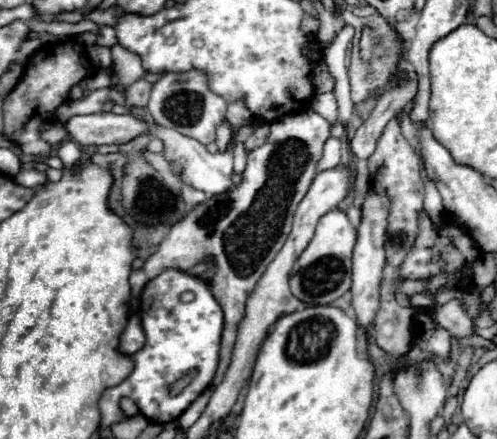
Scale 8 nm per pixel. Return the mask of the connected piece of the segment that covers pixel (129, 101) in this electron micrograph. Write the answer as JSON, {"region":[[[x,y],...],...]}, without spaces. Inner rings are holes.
{"region":[[[138,79],[136,83],[132,83],[128,89],[126,89],[126,101],[124,101],[124,107],[126,109],[132,109],[132,107],[144,107],[148,103],[148,97],[150,97],[150,83],[146,79]]]}

